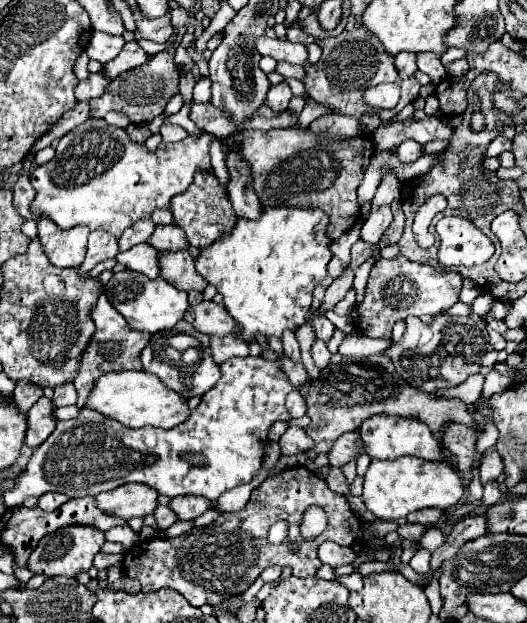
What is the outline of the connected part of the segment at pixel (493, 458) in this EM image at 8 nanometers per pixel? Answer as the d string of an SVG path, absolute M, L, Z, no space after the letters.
M489 448L487 450L487 462L483 464L483 474L481 474L481 484L487 484L491 480L497 480L497 476L501 476L503 472L503 464L501 464L501 456Z

